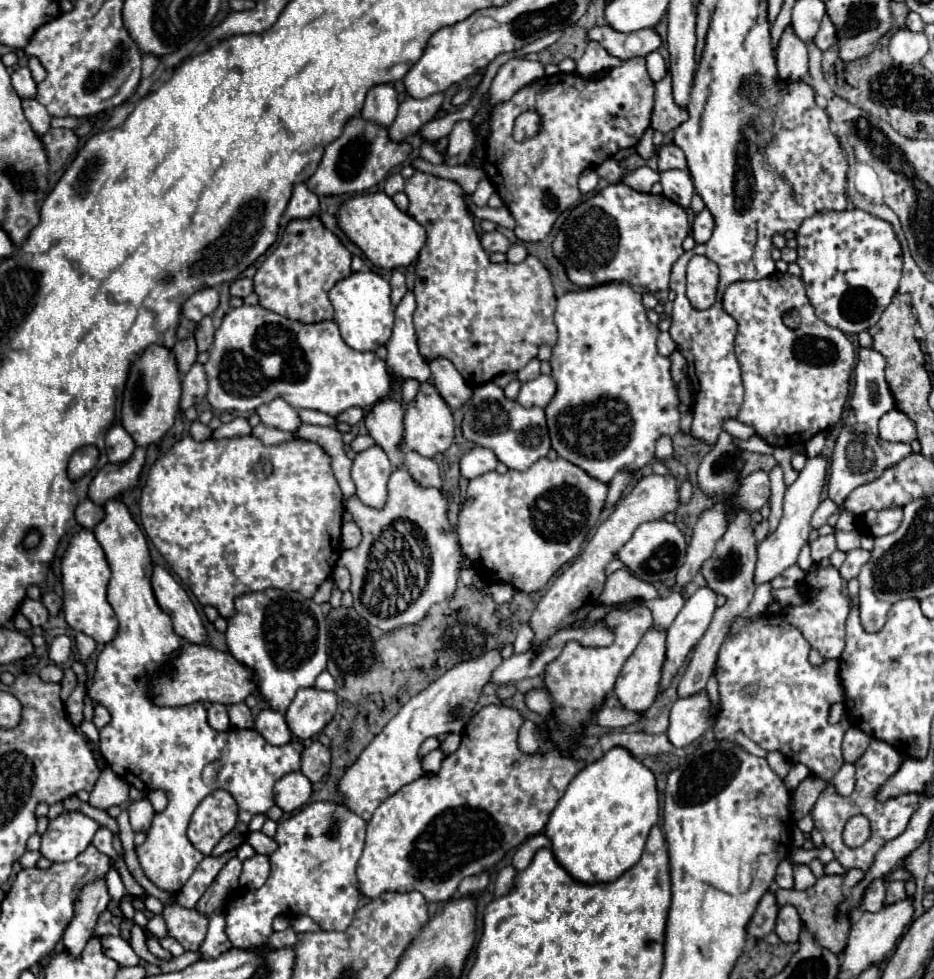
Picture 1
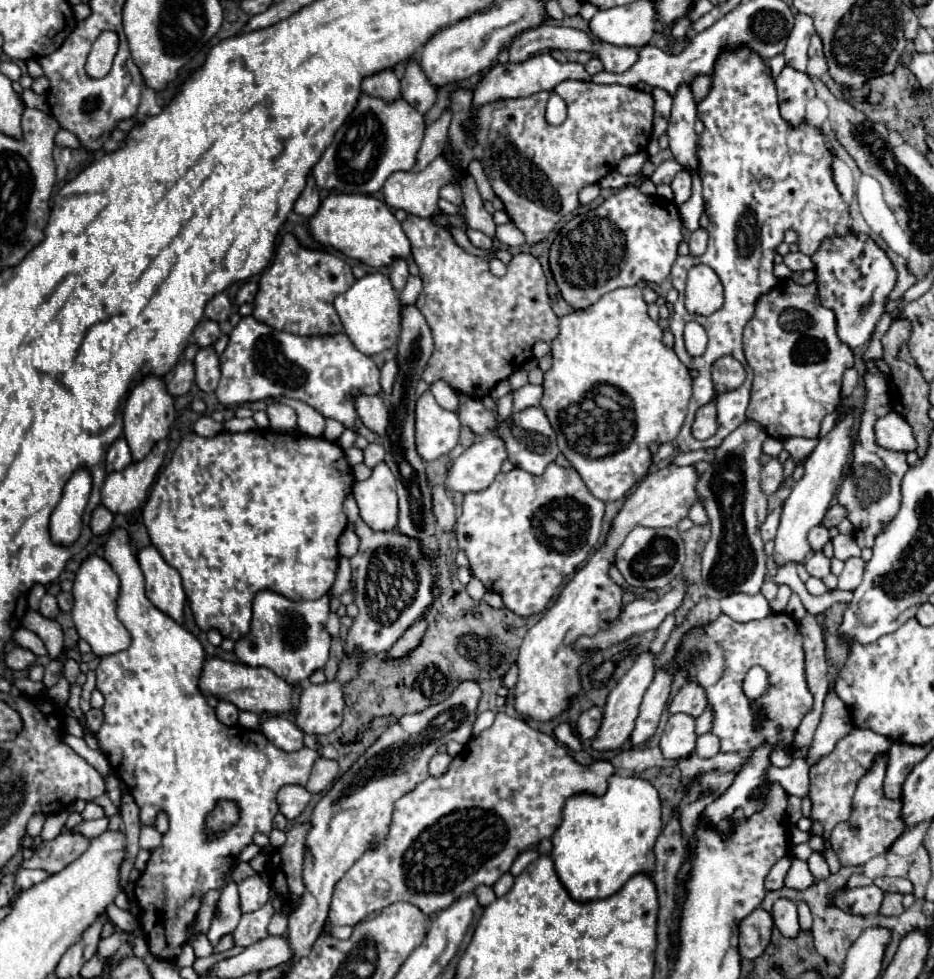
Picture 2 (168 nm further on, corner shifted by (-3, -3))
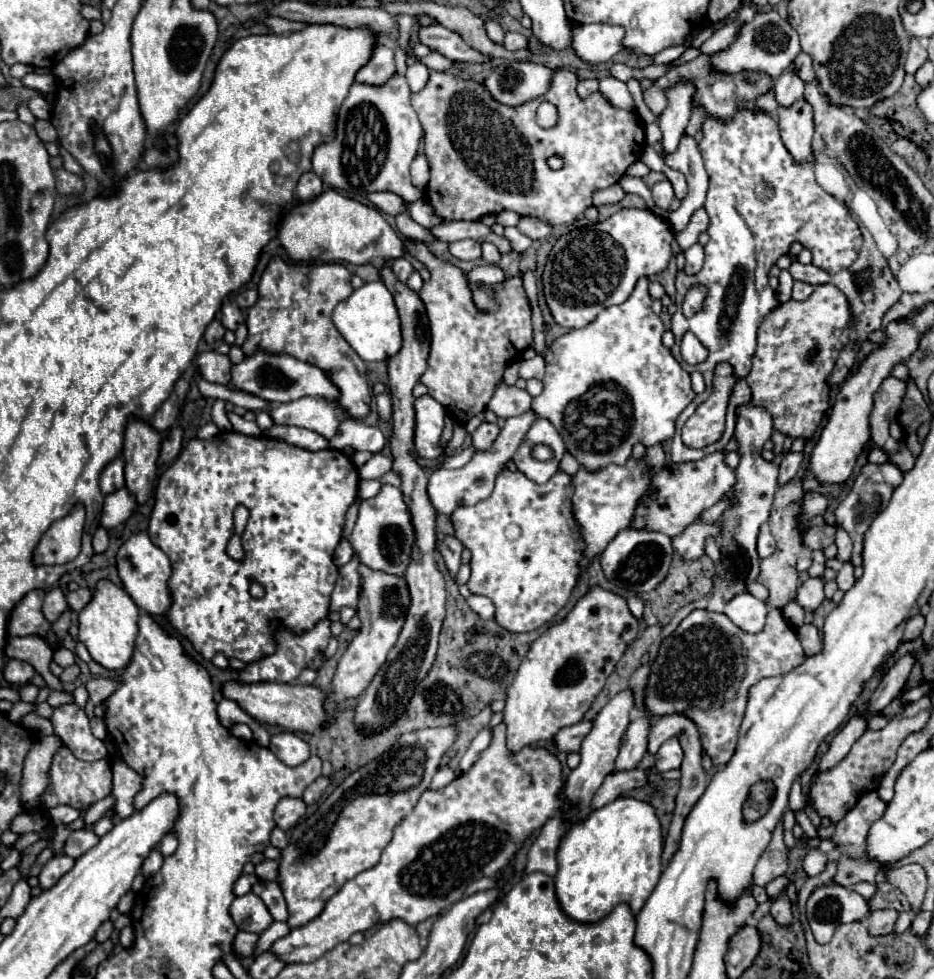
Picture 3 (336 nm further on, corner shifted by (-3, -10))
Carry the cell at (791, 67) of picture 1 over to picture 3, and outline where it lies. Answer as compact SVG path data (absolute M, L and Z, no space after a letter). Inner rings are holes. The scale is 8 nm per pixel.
M805 100L795 102L791 108L779 108L779 130L785 148L797 164L811 162L811 138L813 138L813 120L811 104Z

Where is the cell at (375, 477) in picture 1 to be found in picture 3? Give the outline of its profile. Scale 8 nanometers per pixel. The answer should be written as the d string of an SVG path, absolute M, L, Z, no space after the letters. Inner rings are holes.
M385 484L379 492L379 496L371 500L363 500L359 506L359 516L355 522L355 528L349 538L357 558L361 564L365 564L371 570L379 570L385 574L405 576L407 566L411 564L411 552L415 544L415 530L411 524L409 508L403 500L403 494L399 488Z

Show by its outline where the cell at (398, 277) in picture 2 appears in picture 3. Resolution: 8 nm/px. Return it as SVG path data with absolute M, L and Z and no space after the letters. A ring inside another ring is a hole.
M397 258L397 260L393 260L391 262L391 268L393 268L393 272L405 282L407 278L409 278L409 274L413 272L413 266L405 260L405 258Z

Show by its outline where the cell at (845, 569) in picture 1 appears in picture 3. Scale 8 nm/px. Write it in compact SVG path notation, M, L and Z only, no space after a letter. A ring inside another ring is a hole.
M845 562L843 568L837 572L837 584L841 584L841 590L849 590L849 584L855 584L855 576L853 576L853 566L851 562Z

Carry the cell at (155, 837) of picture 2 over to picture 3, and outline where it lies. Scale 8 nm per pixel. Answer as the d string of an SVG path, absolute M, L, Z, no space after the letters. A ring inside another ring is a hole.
M155 848L147 858L145 858L145 862L143 862L143 876L145 876L145 880L149 880L151 876L155 876L157 872L159 872L159 868L161 868L161 864L163 864L163 856L161 856L161 852Z

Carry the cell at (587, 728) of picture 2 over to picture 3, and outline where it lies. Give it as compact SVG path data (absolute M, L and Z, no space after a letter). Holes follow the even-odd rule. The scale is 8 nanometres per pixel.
M577 722L573 726L561 728L555 734L555 738L553 738L557 750L561 750L561 752L577 752L579 746L581 746L581 742L583 742L583 738L591 730L591 726L593 726L591 722Z

